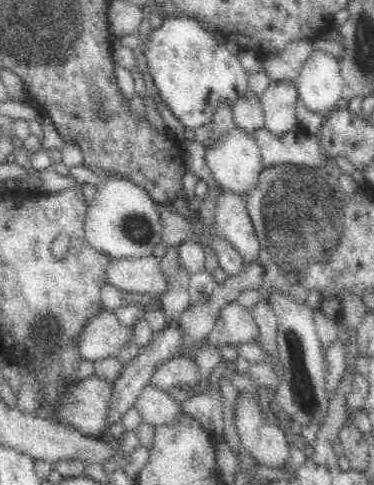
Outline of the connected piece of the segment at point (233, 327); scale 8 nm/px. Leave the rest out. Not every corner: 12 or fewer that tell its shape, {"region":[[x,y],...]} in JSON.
{"region":[[225,304],[210,334],[180,356],[195,362],[208,345],[255,343],[267,355],[250,310]]}

